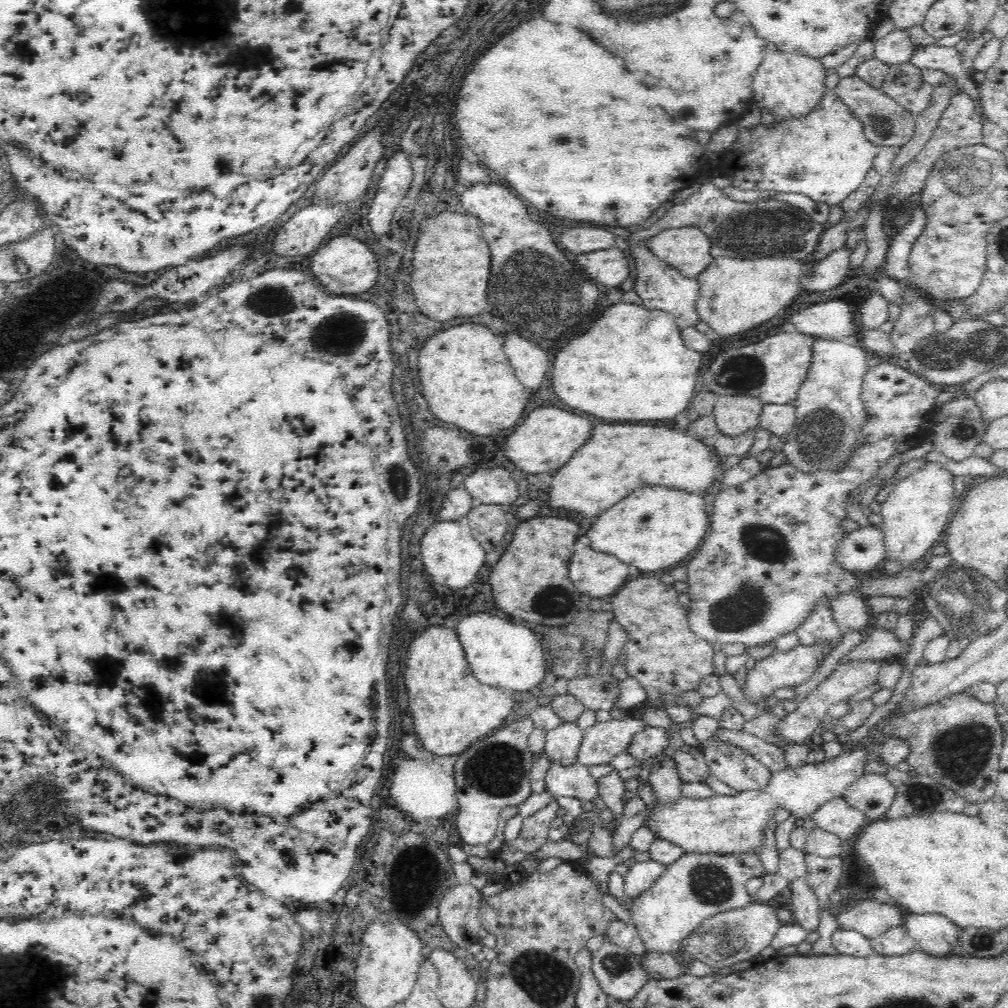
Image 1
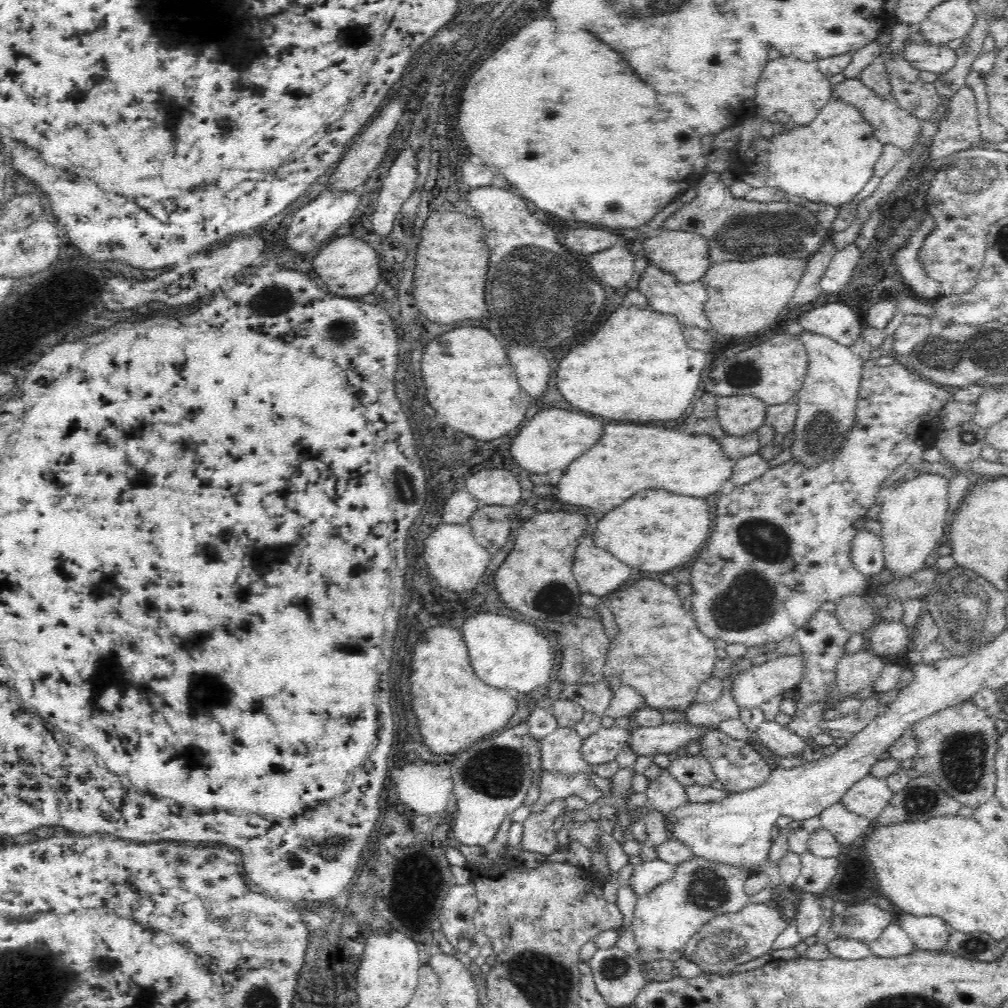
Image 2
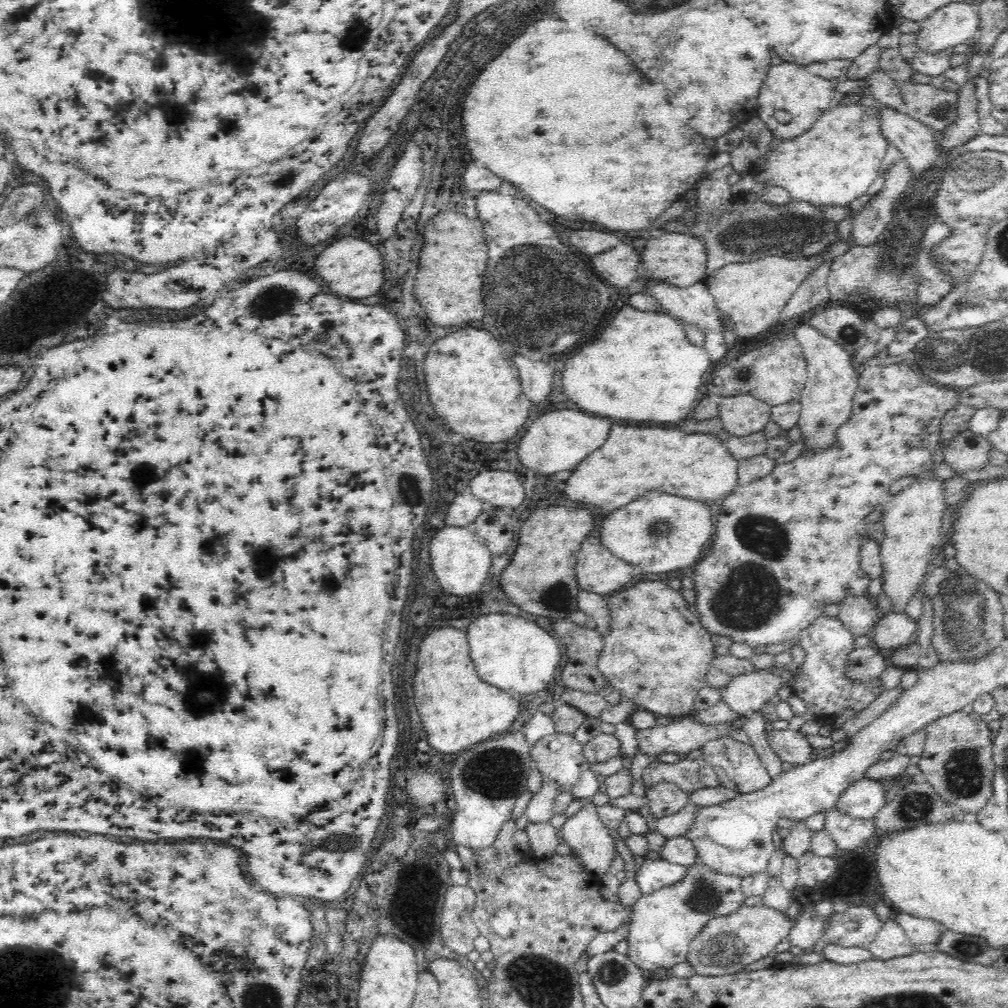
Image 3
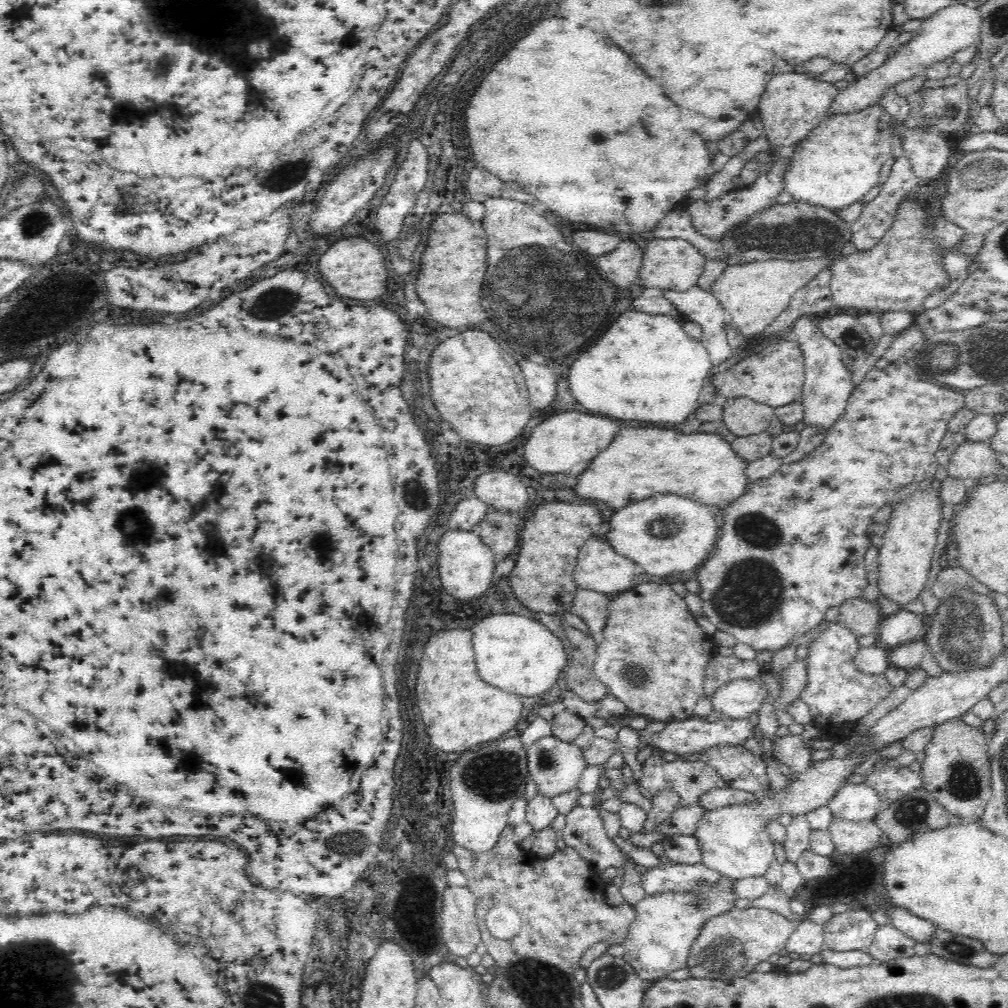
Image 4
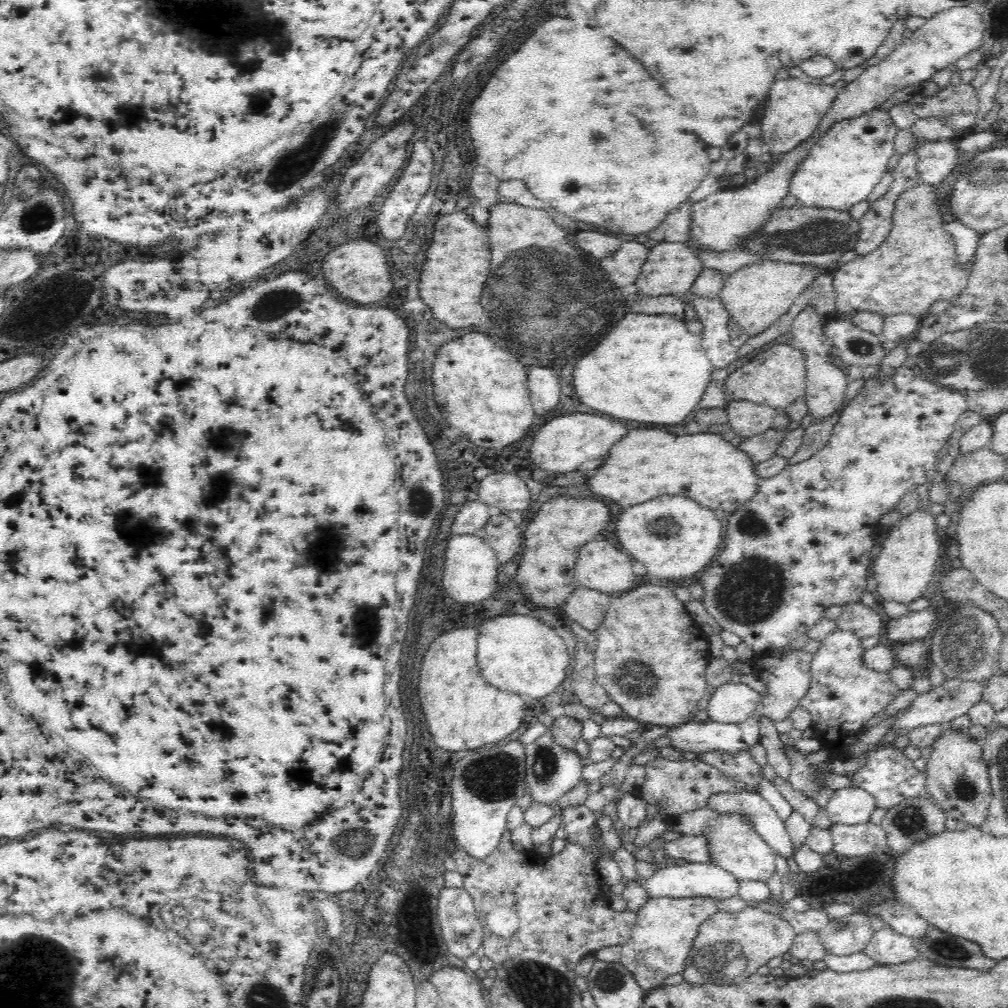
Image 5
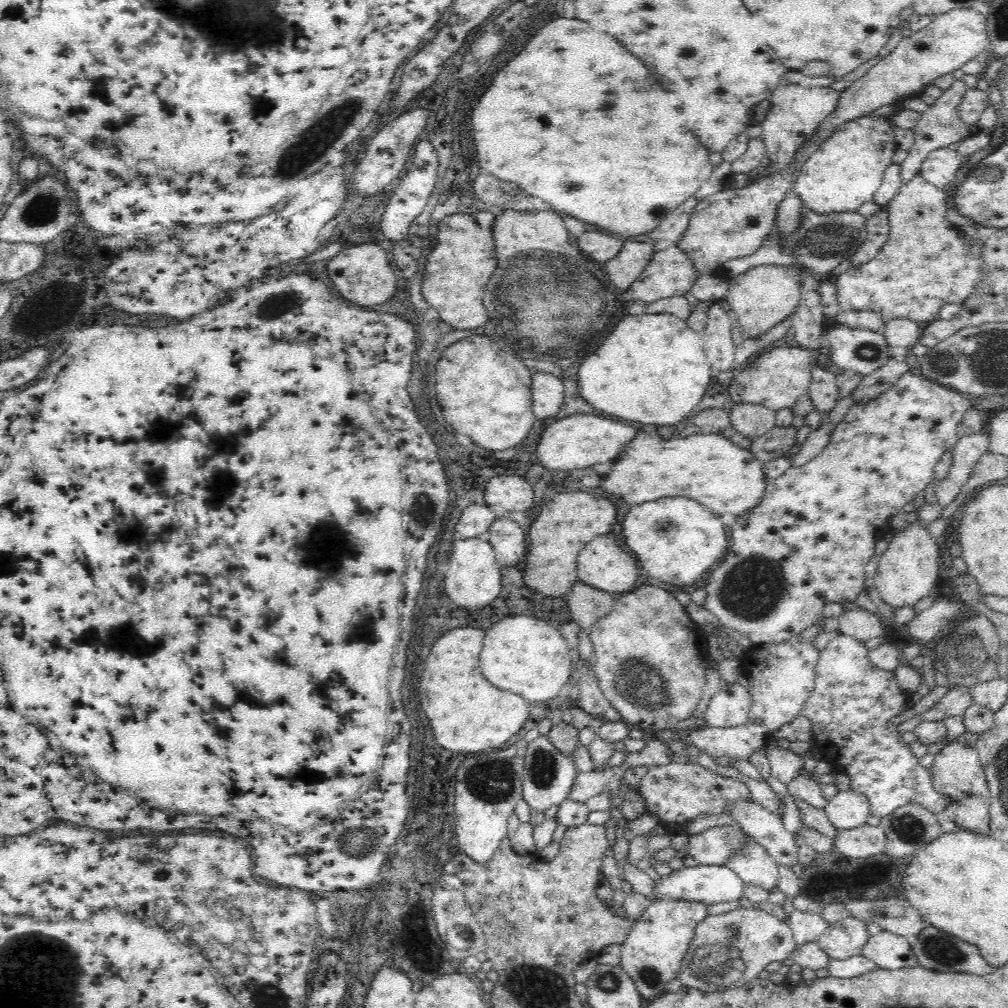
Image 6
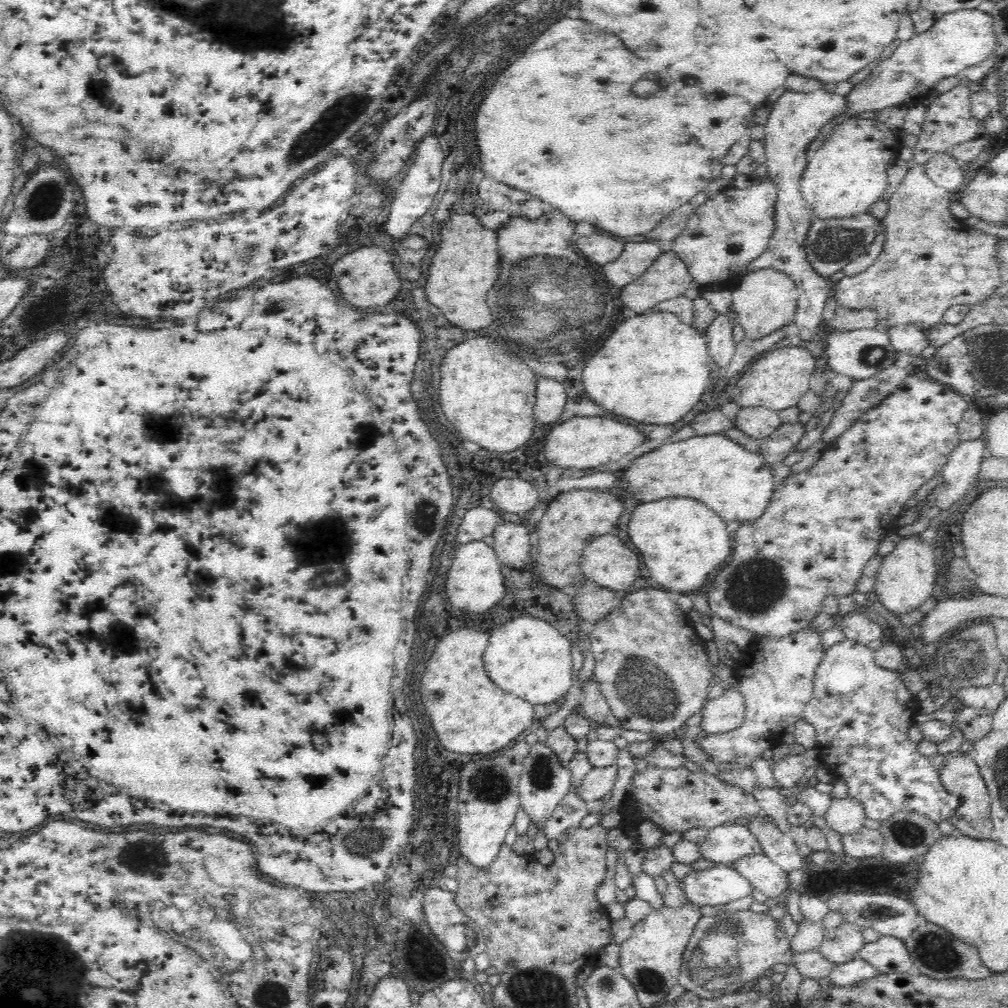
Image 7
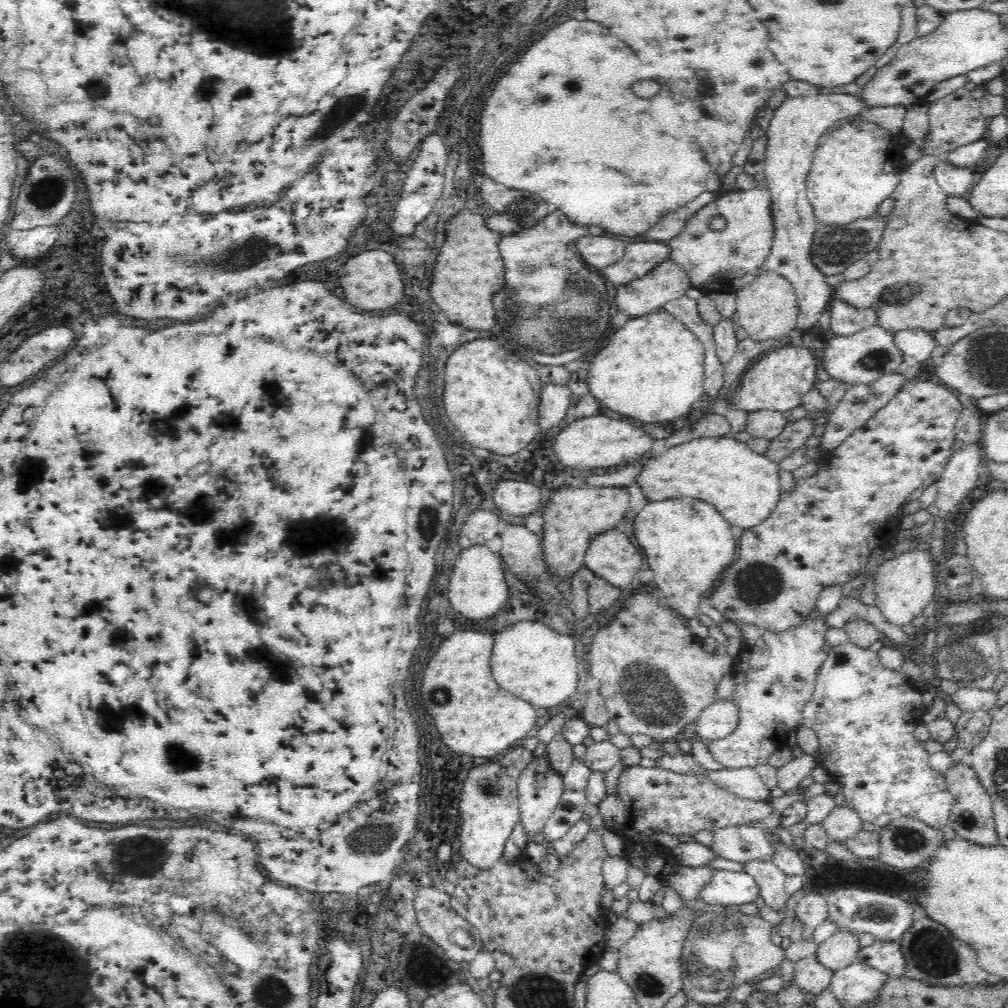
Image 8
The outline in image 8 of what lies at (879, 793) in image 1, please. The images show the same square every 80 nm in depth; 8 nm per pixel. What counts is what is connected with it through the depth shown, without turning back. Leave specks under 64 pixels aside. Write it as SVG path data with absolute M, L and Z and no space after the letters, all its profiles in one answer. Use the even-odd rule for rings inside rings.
M845 804L834 807L822 824L828 836L828 842L843 846L861 830L862 821L858 812Z

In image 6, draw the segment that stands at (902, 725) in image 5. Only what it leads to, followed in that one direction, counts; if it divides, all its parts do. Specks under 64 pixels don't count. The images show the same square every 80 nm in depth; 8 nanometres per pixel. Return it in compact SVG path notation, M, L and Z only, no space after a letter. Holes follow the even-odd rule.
M956 684L956 686L952 686L951 690L933 710L916 717L921 717L926 722L942 722L948 717L964 716L964 712L973 703L970 688L962 684Z

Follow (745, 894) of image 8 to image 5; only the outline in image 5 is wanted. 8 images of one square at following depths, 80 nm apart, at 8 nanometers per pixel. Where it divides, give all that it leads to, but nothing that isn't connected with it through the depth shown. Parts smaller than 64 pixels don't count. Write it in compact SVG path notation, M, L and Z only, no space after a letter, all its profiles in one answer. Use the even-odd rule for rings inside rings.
M688 863L685 865L674 865L664 869L656 870L654 874L645 880L645 886L651 898L660 896L672 897L694 897L700 898L725 898L738 894L738 882L736 877L728 871L714 865L714 863Z

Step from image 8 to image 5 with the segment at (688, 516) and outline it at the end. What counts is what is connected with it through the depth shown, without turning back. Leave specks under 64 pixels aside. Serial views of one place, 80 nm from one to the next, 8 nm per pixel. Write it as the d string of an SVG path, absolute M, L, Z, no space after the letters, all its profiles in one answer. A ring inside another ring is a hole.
M663 495L630 506L616 522L616 536L622 550L648 568L650 576L666 580L693 580L694 574L705 570L724 545L725 527L707 507L684 495ZM674 528L674 530L672 530ZM666 530L666 532L664 532ZM688 578L688 580L686 580Z

